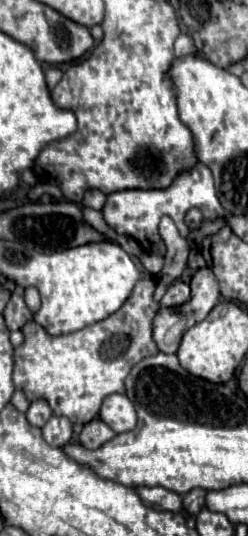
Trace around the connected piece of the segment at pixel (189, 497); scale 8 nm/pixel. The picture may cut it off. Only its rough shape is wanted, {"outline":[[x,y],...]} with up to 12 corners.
{"outline":[[202,489],[182,495],[182,505],[188,515],[198,515],[204,509]]}

